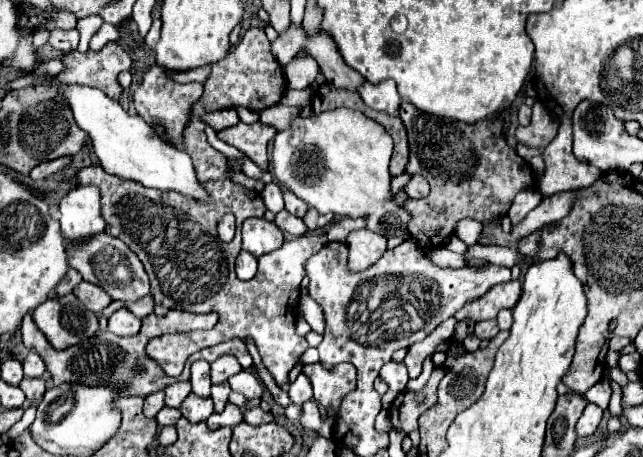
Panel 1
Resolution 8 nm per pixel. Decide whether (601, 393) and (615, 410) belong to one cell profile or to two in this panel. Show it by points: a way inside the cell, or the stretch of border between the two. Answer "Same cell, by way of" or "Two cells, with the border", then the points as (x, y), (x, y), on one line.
Two cells, with the border (603, 379), (611, 385), (613, 391), (612, 396), (610, 398), (610, 404), (607, 405), (607, 409)

